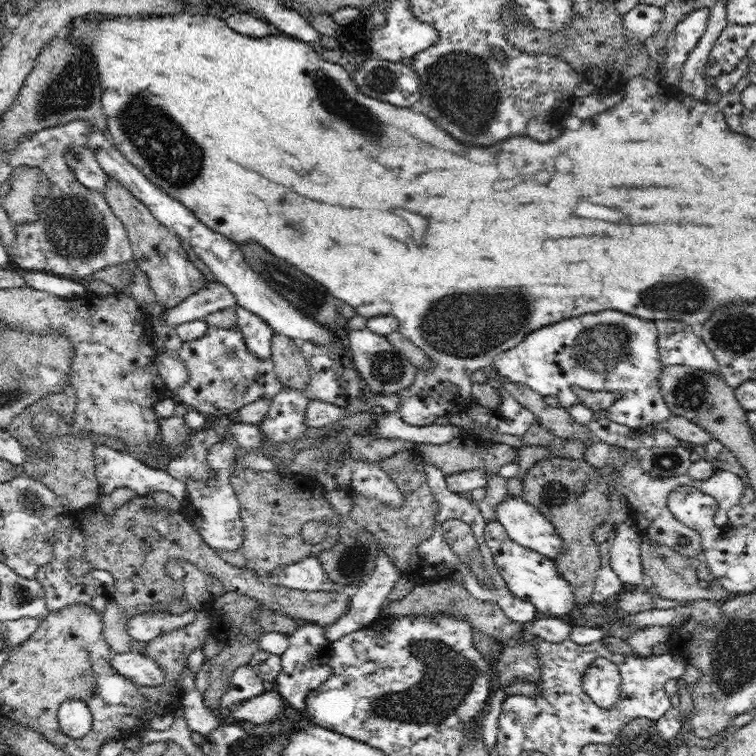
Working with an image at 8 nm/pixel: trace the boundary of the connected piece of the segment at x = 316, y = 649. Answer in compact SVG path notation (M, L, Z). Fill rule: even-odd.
M311 622L298 626L298 630L294 634L290 634L289 647L280 656L282 670L274 681L277 692L284 699L284 707L288 707L296 713L308 713L308 694L330 678L331 670L329 670L328 662L334 658L331 652L332 642L326 638L325 627L318 623Z

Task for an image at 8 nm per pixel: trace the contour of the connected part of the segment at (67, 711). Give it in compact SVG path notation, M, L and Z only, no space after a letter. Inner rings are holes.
M66 700L58 708L58 723L62 732L72 739L79 739L90 732L93 718L84 700Z

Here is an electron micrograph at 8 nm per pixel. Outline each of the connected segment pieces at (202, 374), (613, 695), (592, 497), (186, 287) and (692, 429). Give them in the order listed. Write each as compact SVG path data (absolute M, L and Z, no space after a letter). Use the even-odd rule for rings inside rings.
M207 327L201 338L186 342L178 352L188 367L188 380L177 389L177 402L184 402L203 414L215 412L233 416L244 405L260 397L271 402L273 396L283 387L273 371L271 358L254 358L248 349L242 331L234 328Z
M606 657L595 658L582 674L581 687L601 708L616 708L622 690L622 678L617 664Z
M565 457L538 460L524 478L522 496L534 505L560 535L563 552L555 558L558 574L571 586L578 606L591 602L597 572L601 567L601 554L593 539L593 532L609 520L610 489L597 468L584 459Z
M107 175L102 195L108 201L113 214L124 224L133 251L133 260L148 277L148 285L164 310L175 307L208 284L204 274L189 260L179 236L161 224L145 204L135 198L114 176Z
M672 415L664 422L652 423L651 425L644 425L643 427L639 426L635 429L635 432L639 432L639 434L652 434L654 430L664 430L678 440L687 440L695 445L705 445L710 439L712 439L711 434L708 434L695 422L688 420L683 416L676 415Z

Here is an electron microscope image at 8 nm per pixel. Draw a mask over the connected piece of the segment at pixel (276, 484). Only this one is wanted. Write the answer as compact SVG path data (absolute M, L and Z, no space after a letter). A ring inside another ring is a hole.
M235 465L234 471L231 471L230 483L232 489L236 493L240 503L240 518L243 524L244 540L240 550L246 559L244 568L253 571L258 577L262 576L265 580L271 580L282 566L288 566L293 562L302 560L310 555L318 555L322 550L332 548L338 538L340 538L340 518L332 508L332 505L324 496L325 490L314 478L307 479L301 474L286 475L281 474L278 469L271 471L256 471ZM310 520L326 520L328 526L328 540L324 540L324 544L306 544L300 536L300 530L306 522Z

